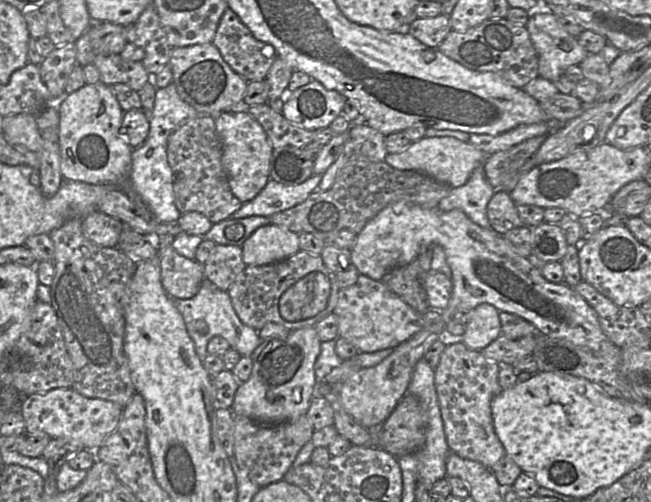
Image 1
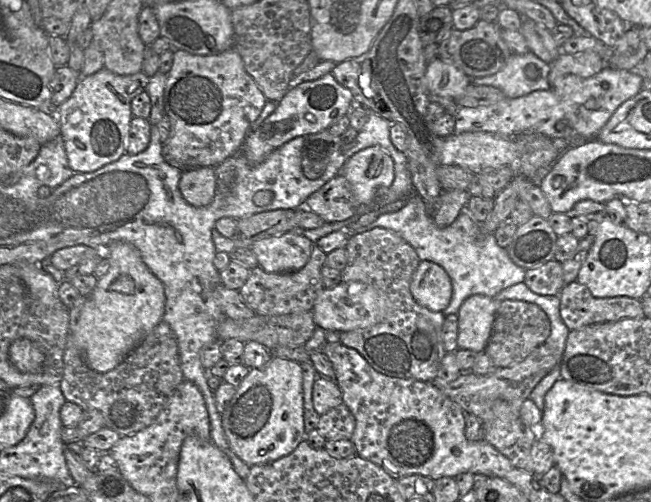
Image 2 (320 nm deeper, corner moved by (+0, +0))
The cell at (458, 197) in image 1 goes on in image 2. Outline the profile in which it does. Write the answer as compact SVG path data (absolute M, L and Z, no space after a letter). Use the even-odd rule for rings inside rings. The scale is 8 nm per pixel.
M381 189L382 192L377 194L370 204L364 205L368 207L368 214L360 216L360 218L347 225L347 229L356 233L372 230L374 228L384 228L393 231L407 242L416 252L420 261L431 261L441 266L448 274L452 283L452 296L448 306L442 311L444 316L457 314L463 301L472 295L484 295L494 298L503 289L524 282L526 269L516 265L509 257L506 249L500 247L496 243L494 234L484 234L481 232L480 224L474 221L467 212L461 212L457 219L445 228L439 228L433 218L426 213L426 208L421 197L415 192L410 196L397 199L392 202L384 203L390 191Z

